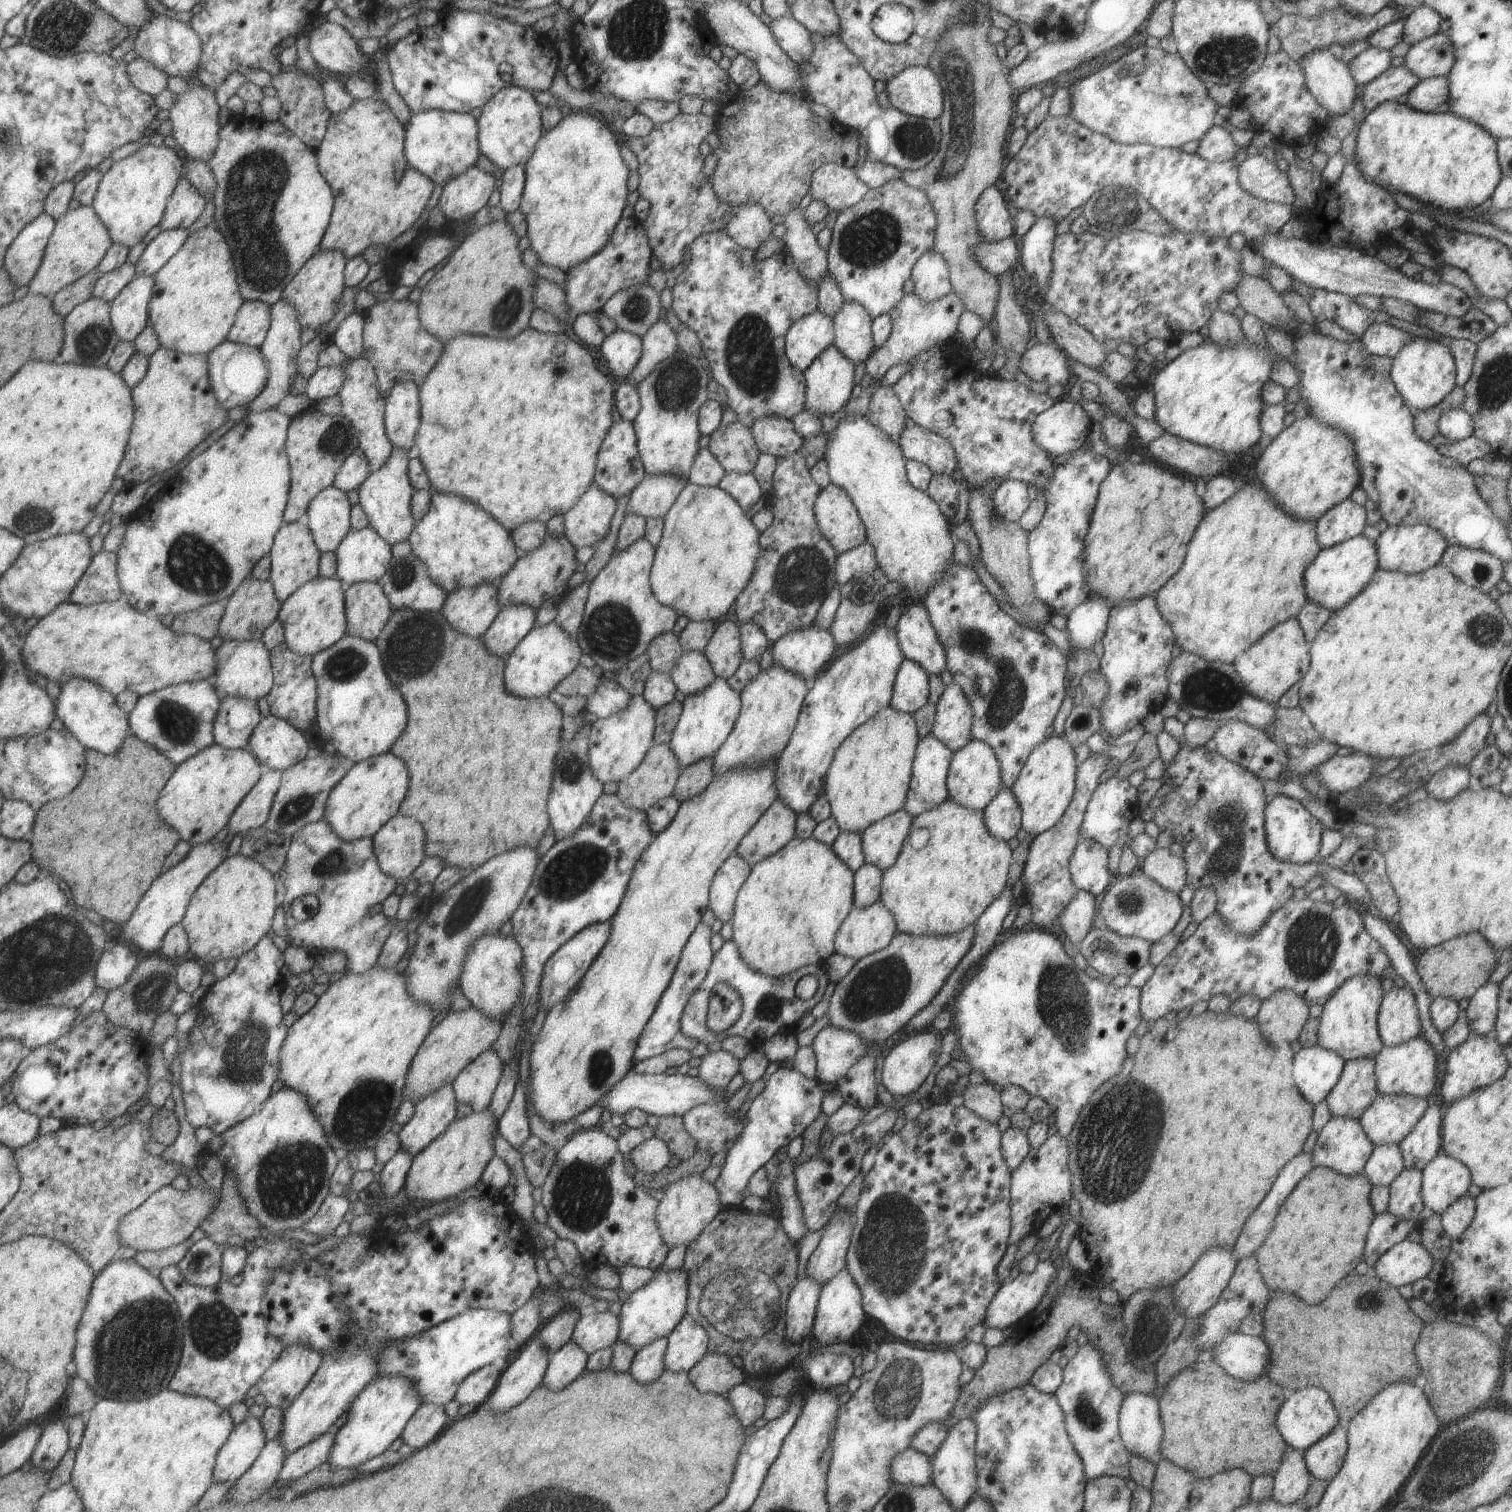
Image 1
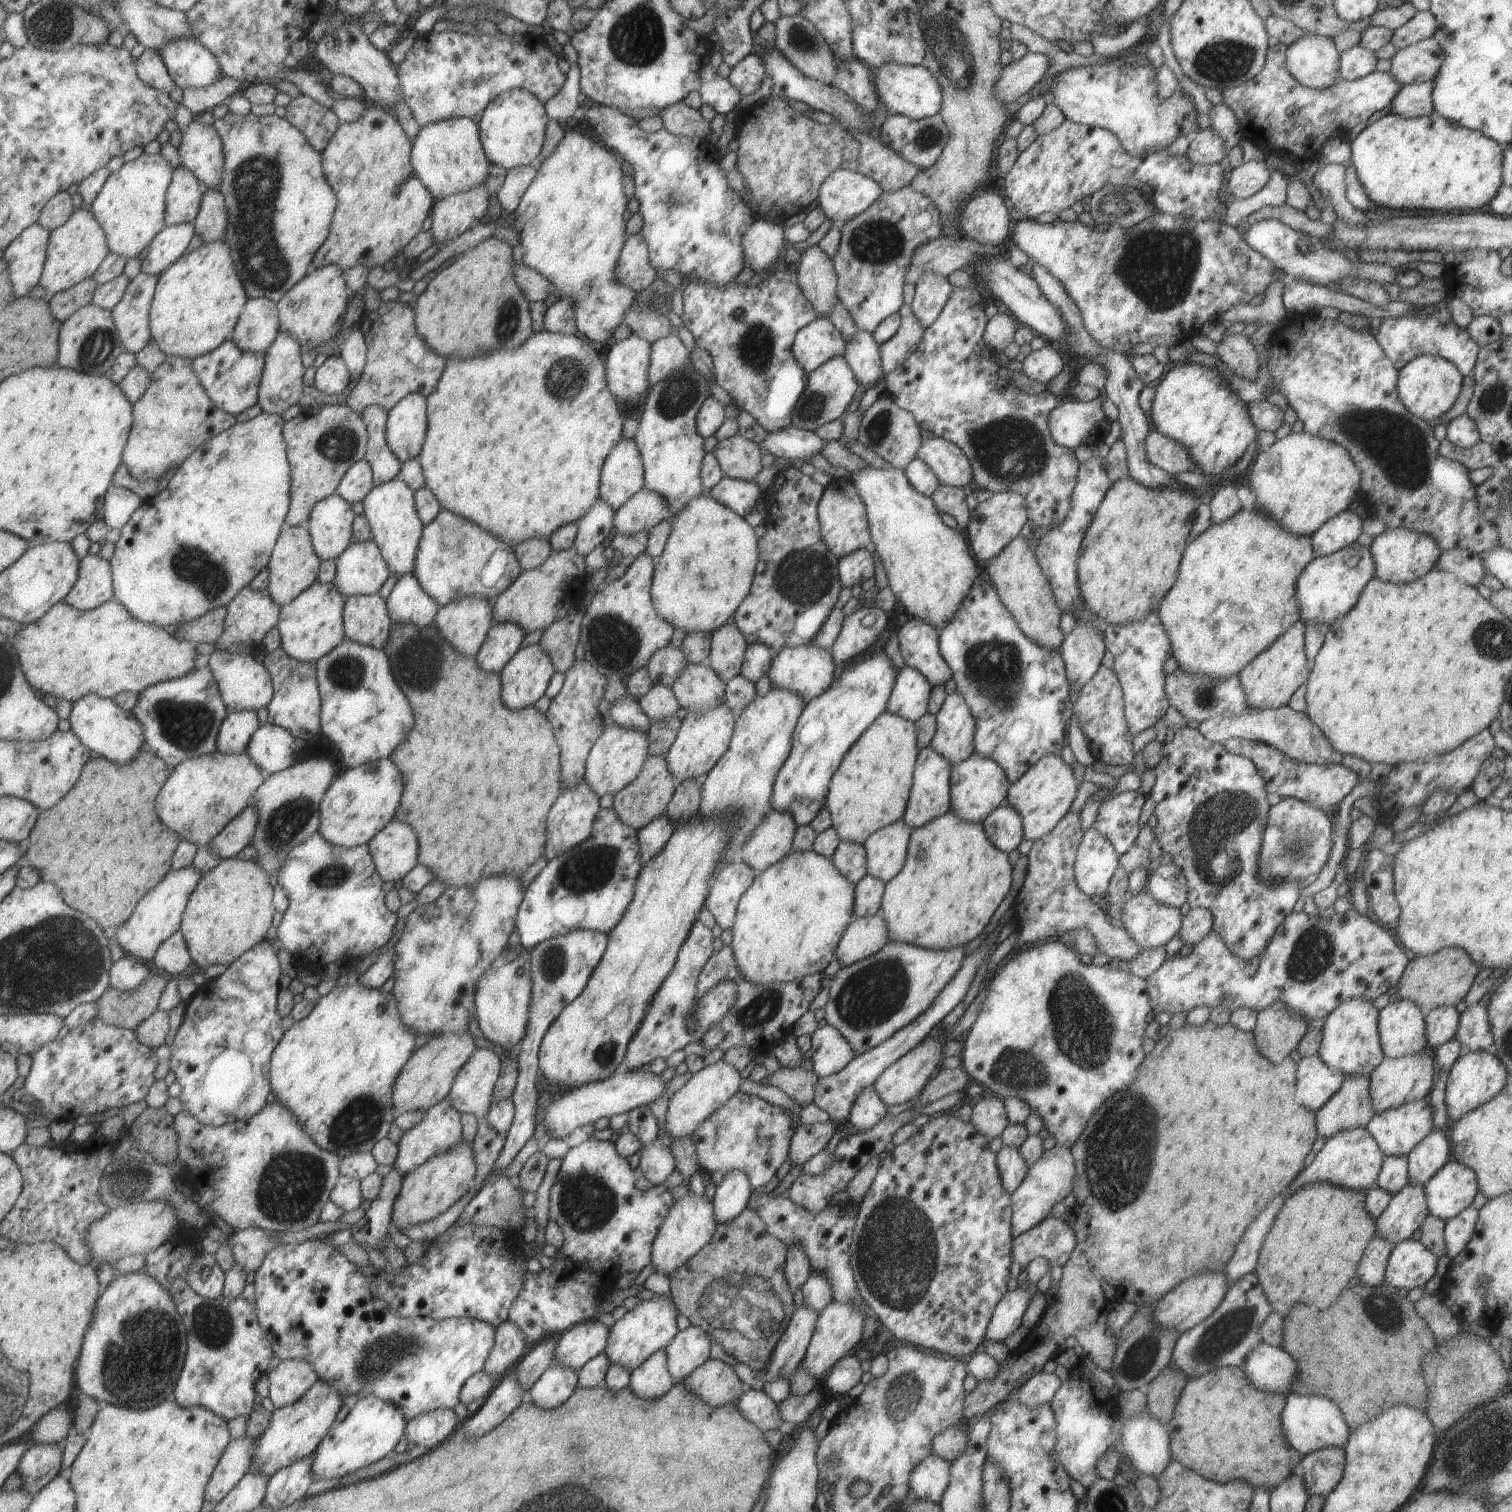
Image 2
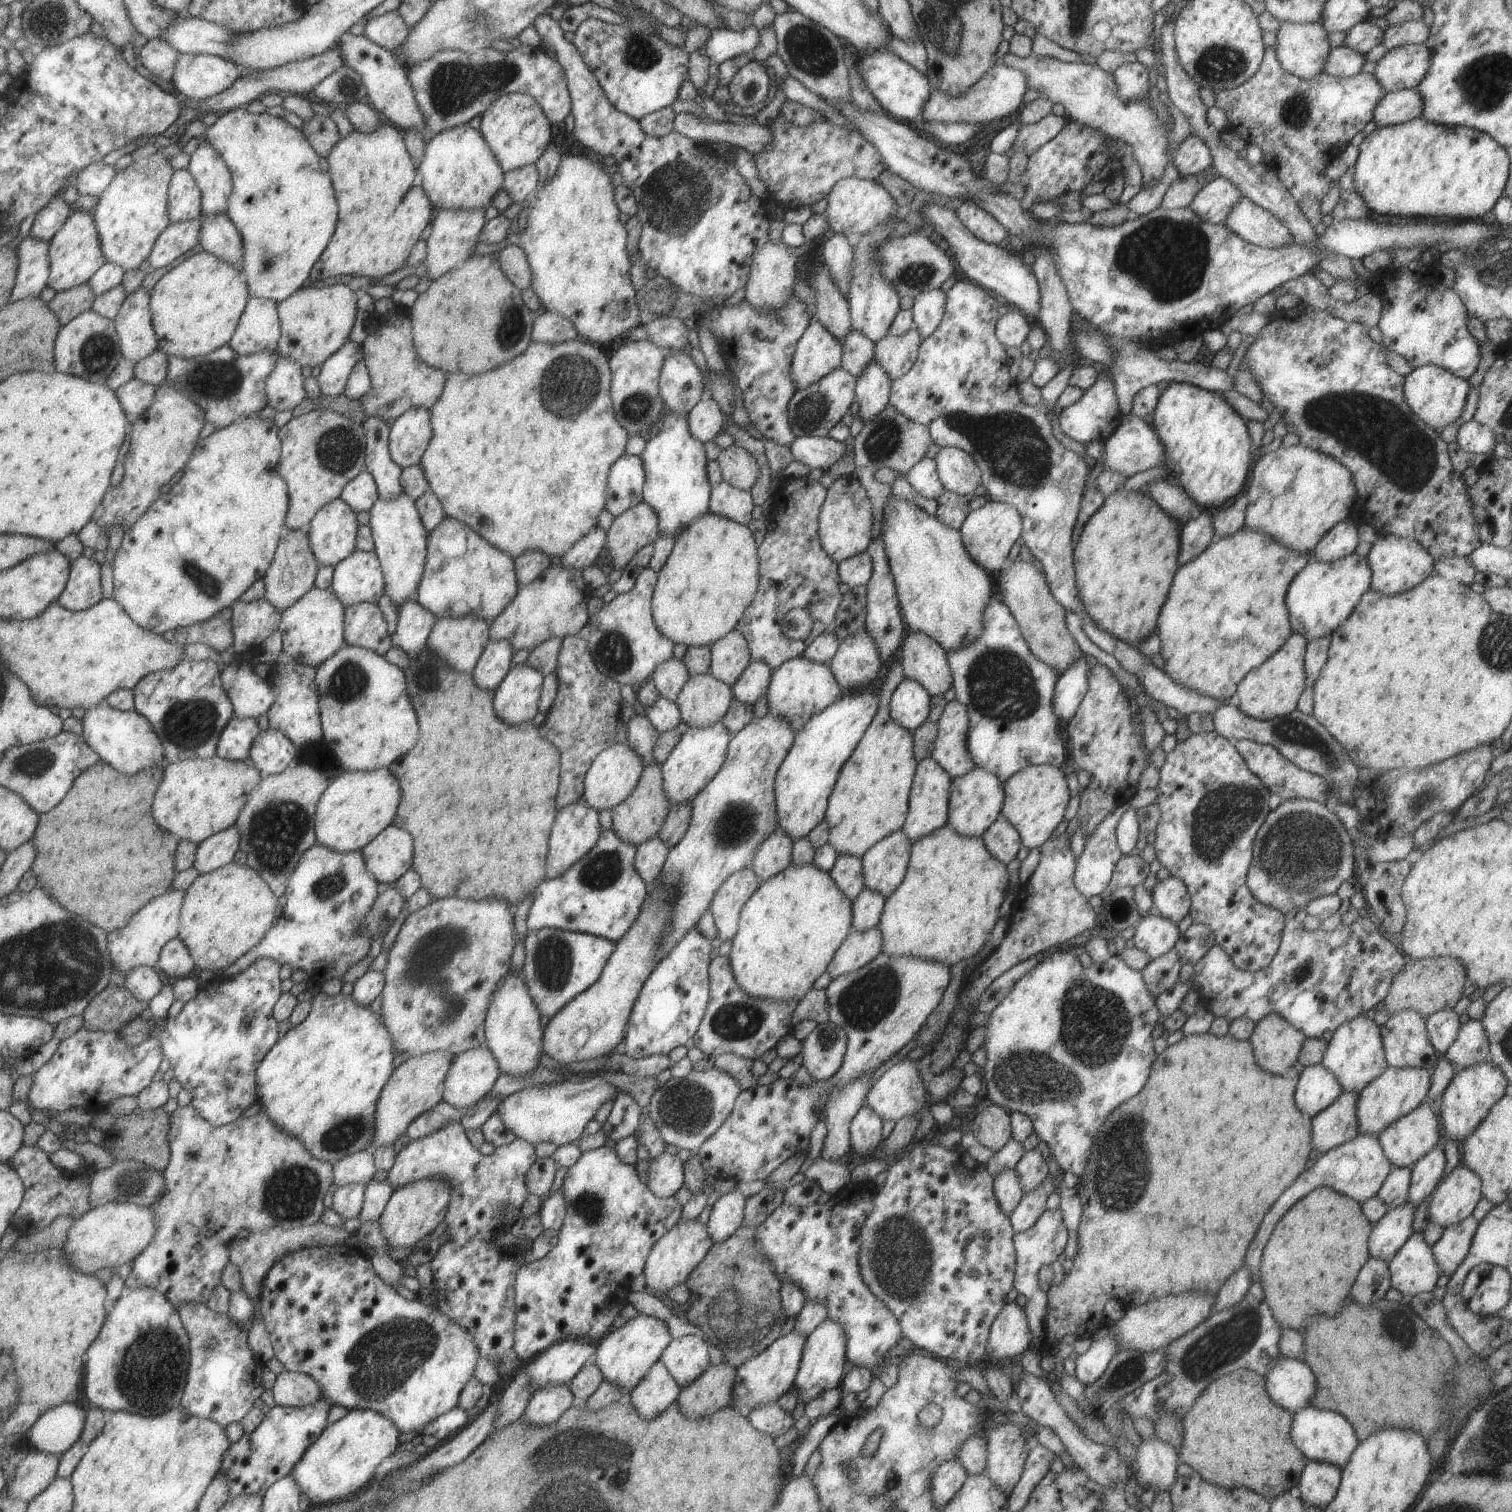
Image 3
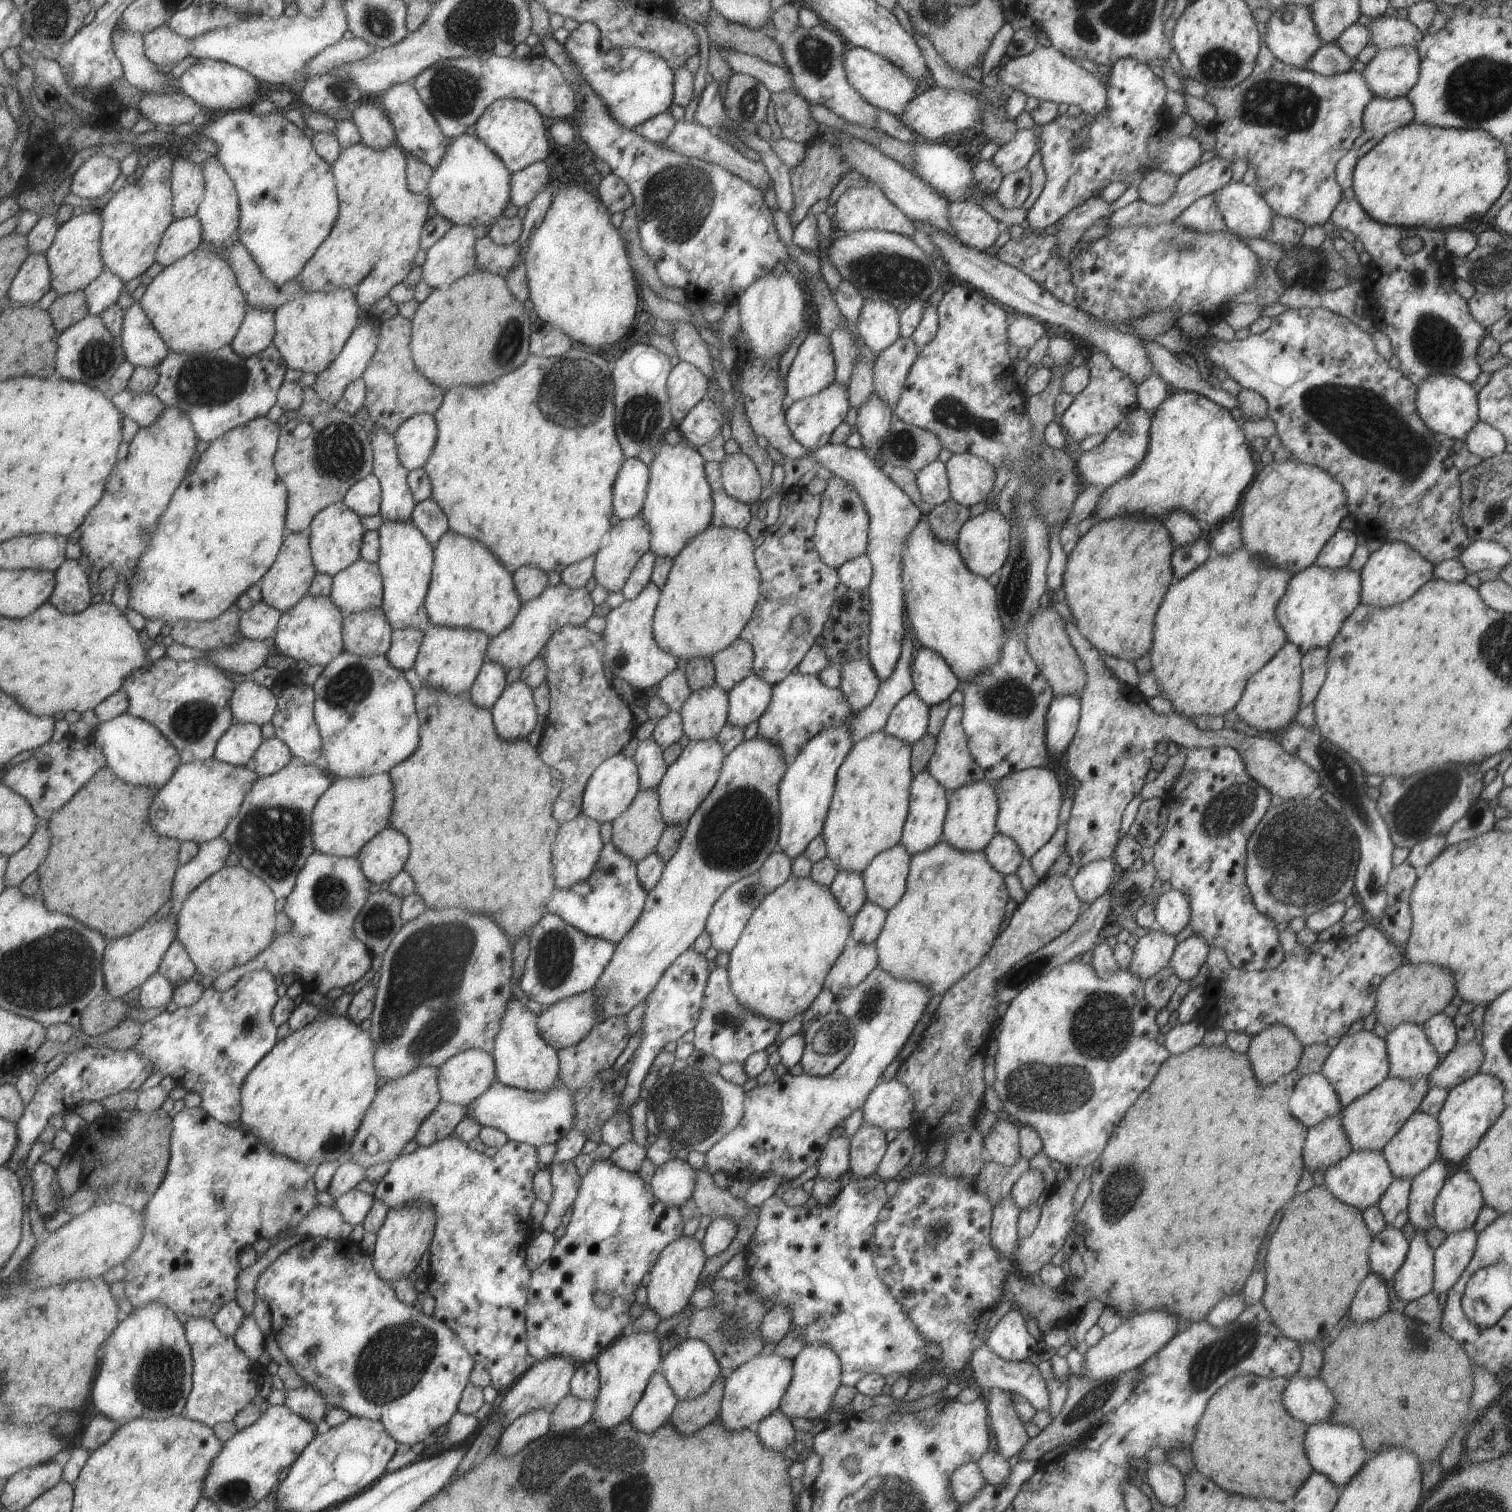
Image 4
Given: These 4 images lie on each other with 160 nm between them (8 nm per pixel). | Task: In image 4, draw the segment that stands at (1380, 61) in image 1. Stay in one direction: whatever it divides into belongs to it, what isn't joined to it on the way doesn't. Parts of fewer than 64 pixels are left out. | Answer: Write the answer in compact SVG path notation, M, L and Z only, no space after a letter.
M1322 43L1305 61L1304 68L1322 75L1338 75L1351 69L1350 59L1336 43Z

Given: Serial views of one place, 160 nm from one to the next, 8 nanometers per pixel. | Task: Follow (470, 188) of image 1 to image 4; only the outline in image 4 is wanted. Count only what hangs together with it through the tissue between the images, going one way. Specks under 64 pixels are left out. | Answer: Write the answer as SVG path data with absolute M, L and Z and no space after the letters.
M451 225L444 235L426 250L422 280L433 289L446 290L452 282L477 270L474 242L479 230Z

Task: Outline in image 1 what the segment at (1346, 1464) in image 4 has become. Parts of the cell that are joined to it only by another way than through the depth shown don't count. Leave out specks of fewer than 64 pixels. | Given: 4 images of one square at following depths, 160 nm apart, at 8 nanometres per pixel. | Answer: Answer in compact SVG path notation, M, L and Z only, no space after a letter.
M1319 1388L1286 1392L1285 1400L1276 1412L1276 1427L1279 1434L1289 1447L1298 1451L1304 1451L1308 1446L1329 1434L1338 1422L1338 1414L1333 1403Z

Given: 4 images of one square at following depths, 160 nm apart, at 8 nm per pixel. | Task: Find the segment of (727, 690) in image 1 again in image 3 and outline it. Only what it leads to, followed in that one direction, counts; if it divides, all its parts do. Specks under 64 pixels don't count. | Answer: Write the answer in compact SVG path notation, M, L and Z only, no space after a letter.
M721 720L711 726L689 726L680 736L679 742L671 750L667 760L660 765L663 782L663 794L667 796L669 805L679 802L692 803L695 794L717 774L726 758L727 744L730 742L729 730L721 724Z

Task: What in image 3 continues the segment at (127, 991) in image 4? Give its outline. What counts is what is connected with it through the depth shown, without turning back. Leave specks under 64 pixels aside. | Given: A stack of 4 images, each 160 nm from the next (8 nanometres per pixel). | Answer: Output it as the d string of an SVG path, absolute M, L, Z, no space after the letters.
M169 888L163 896L153 898L131 918L127 927L108 934L113 965L121 974L131 972L137 966L157 967L163 948L175 938L180 937L181 916L187 892Z

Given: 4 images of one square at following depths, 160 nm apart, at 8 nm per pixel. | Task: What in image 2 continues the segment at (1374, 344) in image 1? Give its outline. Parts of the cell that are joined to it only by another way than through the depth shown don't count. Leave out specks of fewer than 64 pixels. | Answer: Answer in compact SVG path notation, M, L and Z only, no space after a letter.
M1445 298L1434 305L1413 306L1417 308L1408 315L1387 317L1375 322L1378 327L1376 341L1385 356L1394 363L1397 360L1407 362L1419 355L1437 355L1453 363L1462 376L1468 375L1475 366L1479 346L1465 329L1453 322Z

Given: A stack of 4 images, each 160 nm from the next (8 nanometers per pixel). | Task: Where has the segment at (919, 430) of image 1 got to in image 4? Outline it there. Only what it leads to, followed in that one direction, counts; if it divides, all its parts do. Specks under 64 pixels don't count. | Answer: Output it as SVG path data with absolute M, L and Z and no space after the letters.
M969 452L955 453L944 465L951 499L967 508L978 502L992 505L989 495L996 470L986 460Z

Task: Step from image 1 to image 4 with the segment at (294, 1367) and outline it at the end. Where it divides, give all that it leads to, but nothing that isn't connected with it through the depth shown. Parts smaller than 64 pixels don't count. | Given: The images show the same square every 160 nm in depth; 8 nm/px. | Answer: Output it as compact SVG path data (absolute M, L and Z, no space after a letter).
M311 1386L289 1391L285 1390L285 1392L286 1396L282 1404L297 1413L297 1416L309 1421L317 1429L317 1426L325 1420L328 1409L320 1392L317 1392Z

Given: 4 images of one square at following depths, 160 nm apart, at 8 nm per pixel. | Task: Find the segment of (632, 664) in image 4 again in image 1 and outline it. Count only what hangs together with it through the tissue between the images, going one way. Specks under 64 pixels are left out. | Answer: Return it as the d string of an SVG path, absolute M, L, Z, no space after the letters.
M643 538L622 551L615 548L607 564L600 571L593 573L575 639L582 654L587 654L595 662L595 669L599 670L603 677L613 677L632 658L645 653L651 640L657 635L671 631L678 617L672 608L659 604L651 592L649 573L653 559L654 546Z

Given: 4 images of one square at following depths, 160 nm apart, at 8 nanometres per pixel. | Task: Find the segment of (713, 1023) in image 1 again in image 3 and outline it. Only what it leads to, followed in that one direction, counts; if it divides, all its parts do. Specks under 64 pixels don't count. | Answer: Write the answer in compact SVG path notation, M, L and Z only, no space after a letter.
M693 926L673 946L673 950L657 963L632 1006L624 1034L626 1056L644 1058L667 1055L695 1035L709 1000L707 968L711 961L711 950L711 942Z

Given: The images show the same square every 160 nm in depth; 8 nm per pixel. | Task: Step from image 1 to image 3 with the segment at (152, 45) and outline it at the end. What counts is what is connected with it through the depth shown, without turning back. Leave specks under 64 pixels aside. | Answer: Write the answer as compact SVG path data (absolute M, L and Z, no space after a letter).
M179 54L175 88L188 98L203 100L232 88L243 77L243 67L213 54Z

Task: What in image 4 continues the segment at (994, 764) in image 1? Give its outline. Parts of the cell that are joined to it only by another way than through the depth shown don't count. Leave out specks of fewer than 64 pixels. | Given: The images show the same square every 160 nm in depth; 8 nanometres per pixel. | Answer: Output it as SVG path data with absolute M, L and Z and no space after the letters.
M986 780L969 783L947 791L948 807L942 824L942 840L961 852L983 851L995 834L997 799L990 782Z

